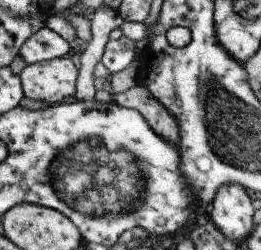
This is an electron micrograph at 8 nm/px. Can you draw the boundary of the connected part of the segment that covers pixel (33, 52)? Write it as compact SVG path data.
M44 26L22 43L18 55L27 64L40 63L52 58L68 55L69 43L66 43L57 33Z

